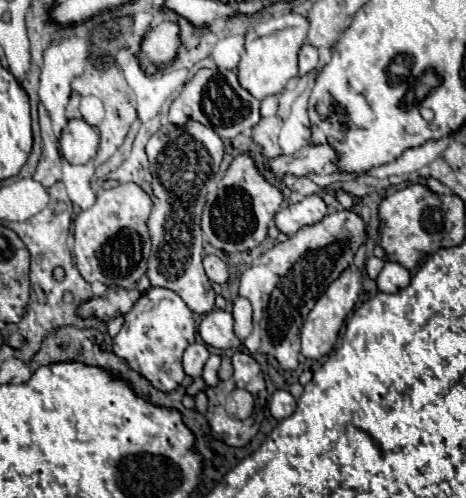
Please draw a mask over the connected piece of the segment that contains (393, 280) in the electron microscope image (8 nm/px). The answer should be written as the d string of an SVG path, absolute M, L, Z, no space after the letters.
M386 262L382 272L376 278L376 288L386 294L394 294L394 292L406 288L408 284L410 284L408 270L402 268L400 264L394 264L394 262Z

